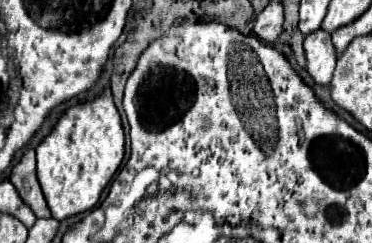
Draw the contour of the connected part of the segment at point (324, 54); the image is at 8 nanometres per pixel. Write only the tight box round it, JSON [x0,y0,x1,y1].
[304,29,336,85]

